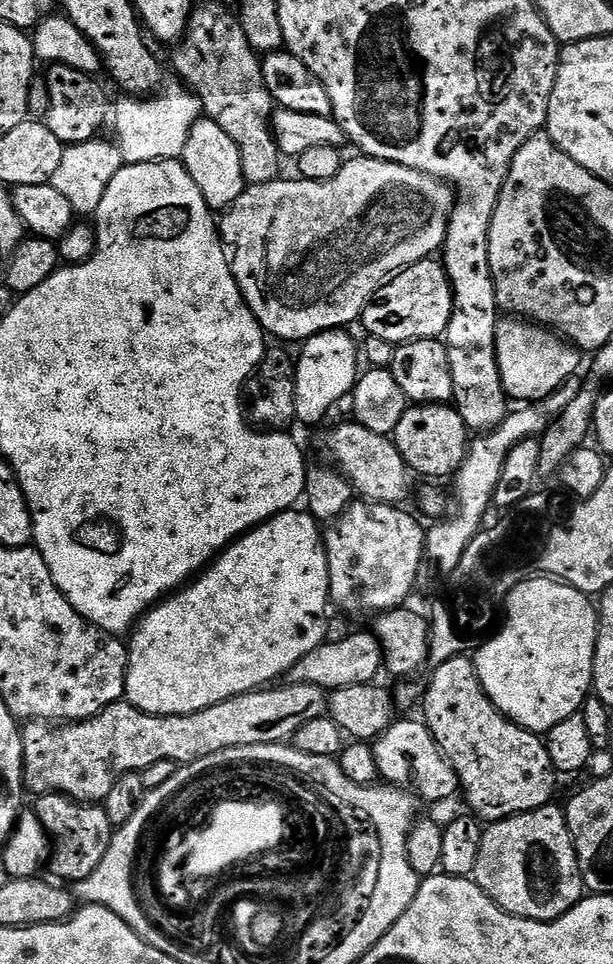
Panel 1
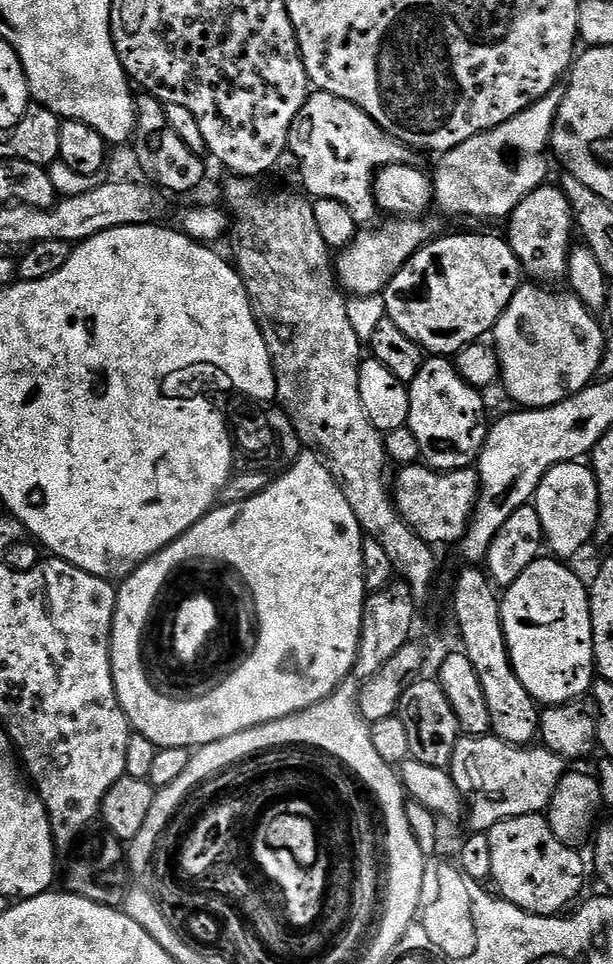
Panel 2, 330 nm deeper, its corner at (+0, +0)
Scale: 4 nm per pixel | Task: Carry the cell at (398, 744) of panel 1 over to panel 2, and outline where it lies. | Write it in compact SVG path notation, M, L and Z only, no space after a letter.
M491 734L486 736L466 736L461 735L456 742L456 745L453 746L452 750L452 759L450 763L450 775L452 777L452 783L456 785L457 790L460 791L461 797L465 801L468 800L472 803L472 808L480 816L488 816L487 823L489 825L497 824L503 820L509 820L515 816L534 816L540 813L543 813L548 807L548 803L552 797L553 789L556 787L557 782L560 777L566 772L565 761L561 760L559 756L556 756L552 753L549 748L543 746L517 746L514 744L508 744L504 740L500 740L497 736Z

